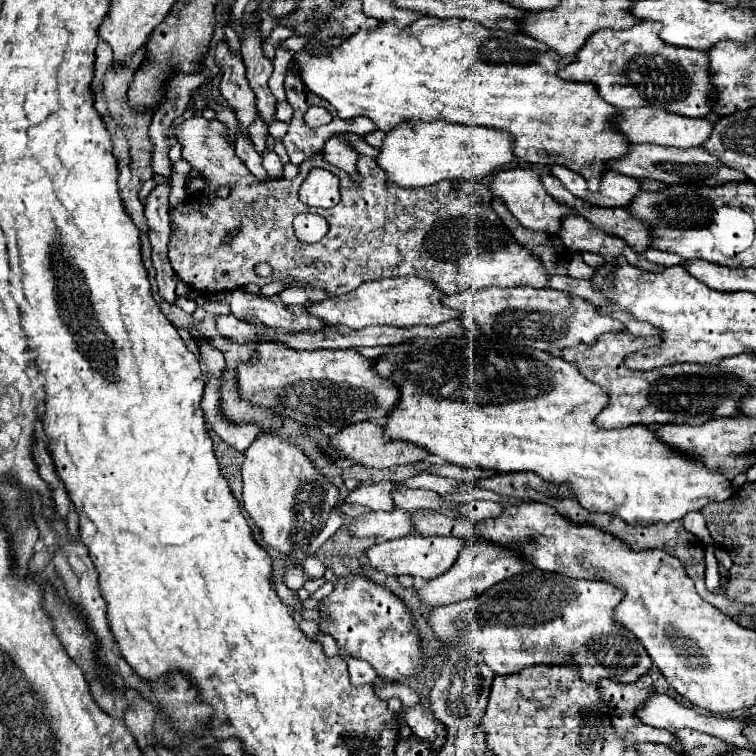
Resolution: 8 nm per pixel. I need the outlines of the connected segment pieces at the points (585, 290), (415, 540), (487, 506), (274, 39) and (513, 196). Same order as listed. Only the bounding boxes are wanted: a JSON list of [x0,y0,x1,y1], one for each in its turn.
[[548,276,610,306],[364,534,464,580],[460,500,502,522],[262,24,294,58],[490,168,574,232]]

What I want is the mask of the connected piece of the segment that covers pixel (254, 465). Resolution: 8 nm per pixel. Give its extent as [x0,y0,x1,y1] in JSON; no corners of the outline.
[244,434,338,554]

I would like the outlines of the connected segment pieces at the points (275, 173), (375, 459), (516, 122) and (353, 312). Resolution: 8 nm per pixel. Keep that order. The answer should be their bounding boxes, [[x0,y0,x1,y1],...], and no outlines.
[[262,150,282,178],[328,420,428,468],[294,18,628,190],[306,276,458,328]]

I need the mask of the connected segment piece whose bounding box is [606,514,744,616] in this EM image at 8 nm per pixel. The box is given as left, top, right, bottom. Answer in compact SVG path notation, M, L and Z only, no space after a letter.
M608 514L608 516L606 516L606 532L610 532L610 534L616 536L616 538L620 538L620 540L622 540L626 546L630 546L632 550L660 548L660 550L668 552L670 556L676 556L676 558L682 562L682 566L684 566L684 570L688 572L688 576L694 580L696 592L698 592L706 602L710 602L710 604L716 606L722 614L728 614L728 616L736 616L736 614L742 614L742 612L744 612L744 610L742 610L744 606L742 606L740 602L734 602L734 600L730 600L730 598L724 596L724 594L712 594L712 592L706 590L706 586L704 586L704 550L702 550L702 542L700 542L692 532L686 532L682 520L674 520L674 522L670 522L670 524L660 524L660 522L658 522L658 524L654 524L654 526L630 526L630 524L622 522L622 518Z

